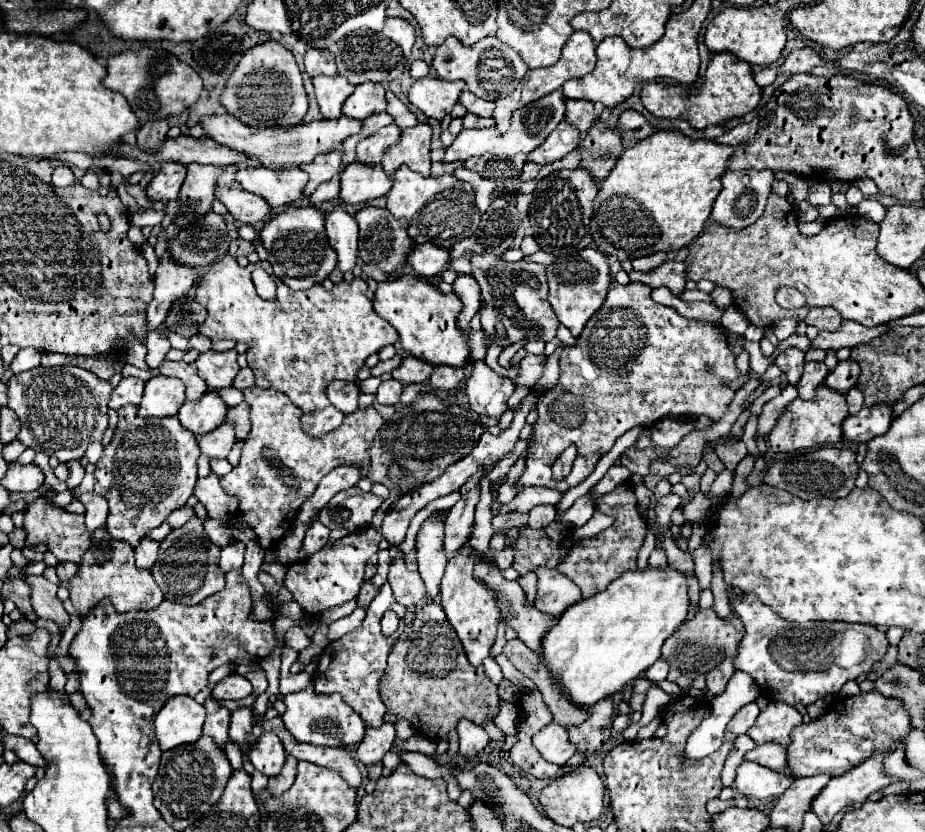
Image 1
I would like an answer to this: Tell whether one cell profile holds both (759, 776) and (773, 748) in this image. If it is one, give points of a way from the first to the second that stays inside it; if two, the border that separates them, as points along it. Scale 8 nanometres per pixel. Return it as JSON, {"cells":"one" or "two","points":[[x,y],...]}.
{"cells":"two","points":[[744,760],[758,763],[759,765],[765,766],[769,769],[774,769],[775,771],[781,773],[792,775]]}

